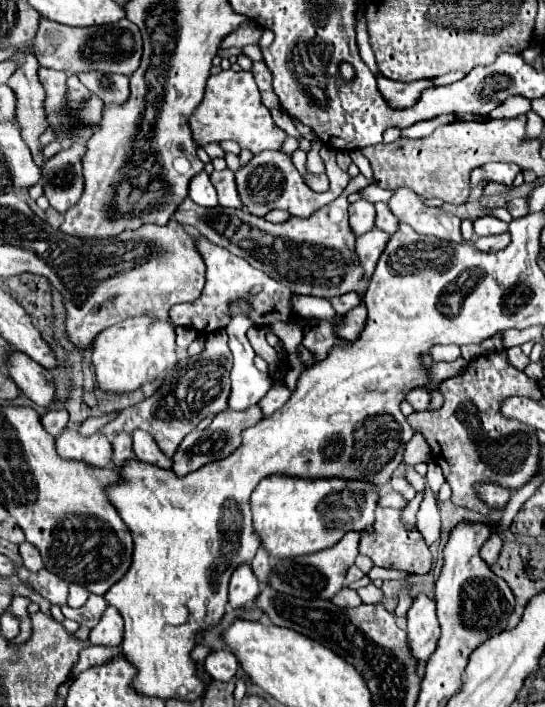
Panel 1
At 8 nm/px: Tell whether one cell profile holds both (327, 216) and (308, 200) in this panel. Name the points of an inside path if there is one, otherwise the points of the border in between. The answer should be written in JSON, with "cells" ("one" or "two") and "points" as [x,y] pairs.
{"cells":"two","points":[[291,216],[302,219],[311,217],[318,209],[338,199],[346,190],[350,179],[352,179]]}

